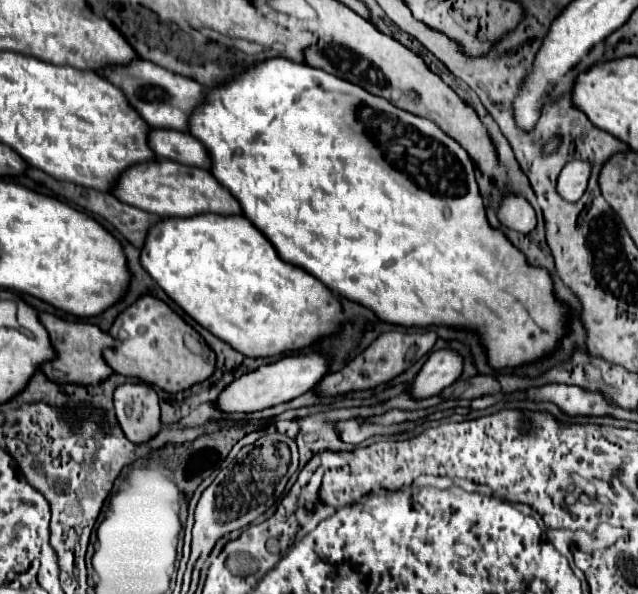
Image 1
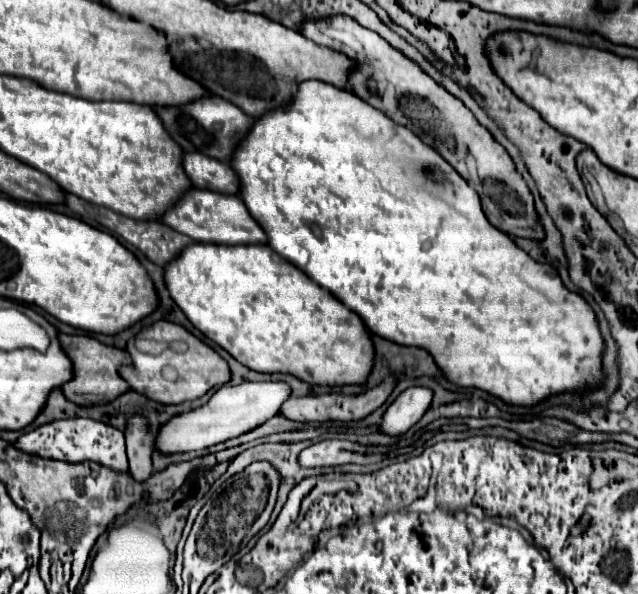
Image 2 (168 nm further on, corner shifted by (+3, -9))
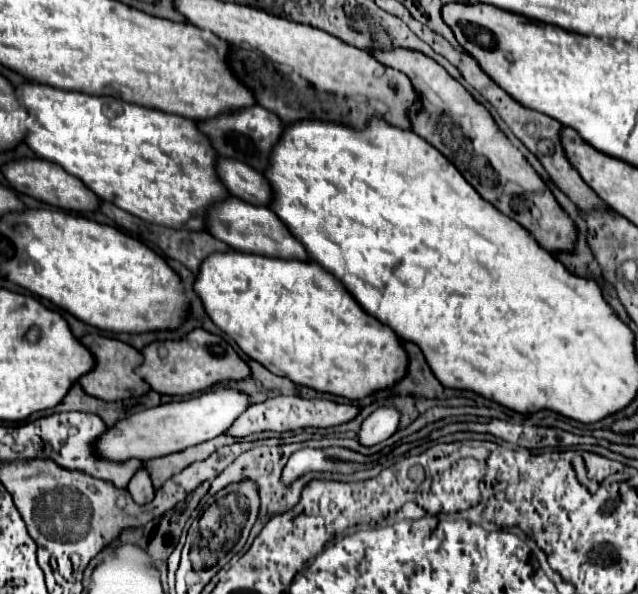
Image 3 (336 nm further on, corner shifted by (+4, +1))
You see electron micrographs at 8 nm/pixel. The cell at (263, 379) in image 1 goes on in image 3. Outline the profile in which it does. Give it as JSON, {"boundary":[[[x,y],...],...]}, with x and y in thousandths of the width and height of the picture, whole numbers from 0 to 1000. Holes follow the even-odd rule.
{"boundary":[[[350,653],[340,660],[321,660],[299,673],[265,677],[246,687],[234,687],[202,704],[193,704],[180,717],[168,721],[165,731],[158,731],[146,744],[146,764],[171,778],[196,778],[205,771],[218,771],[230,778],[237,771],[252,771],[271,761],[284,761],[296,751],[315,747],[321,741],[350,731],[362,717],[362,710],[381,690],[387,690],[387,684],[390,684],[387,663],[378,663],[362,653]]]}

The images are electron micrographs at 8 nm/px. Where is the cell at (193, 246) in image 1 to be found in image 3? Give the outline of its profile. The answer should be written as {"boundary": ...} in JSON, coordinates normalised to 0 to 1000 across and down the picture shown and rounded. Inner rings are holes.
{"boundary":[[[384,424],[334,428],[318,441],[318,455],[306,471],[306,492],[318,505],[328,535],[359,562],[390,603],[406,606],[422,626],[453,636],[469,650],[544,673],[566,673],[619,650],[638,630],[641,599],[632,572],[607,545],[575,529],[547,488],[494,441],[440,438]]]}

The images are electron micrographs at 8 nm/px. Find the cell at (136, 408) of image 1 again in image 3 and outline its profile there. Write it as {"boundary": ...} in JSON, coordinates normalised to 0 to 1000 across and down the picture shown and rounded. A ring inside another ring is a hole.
{"boundary":[[[218,791],[218,795],[205,805],[199,825],[202,825],[205,838],[208,838],[215,848],[234,848],[234,845],[240,842],[240,835],[243,835],[243,825],[240,825],[240,818],[237,818],[237,805],[234,805],[234,795],[230,795],[230,791]]]}

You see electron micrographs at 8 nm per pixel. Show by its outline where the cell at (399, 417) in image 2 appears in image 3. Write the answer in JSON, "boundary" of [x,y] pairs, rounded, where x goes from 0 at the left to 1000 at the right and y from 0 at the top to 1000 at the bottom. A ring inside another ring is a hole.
{"boundary":[[[591,687],[566,714],[560,741],[566,751],[588,751],[619,731],[625,717],[625,694],[619,687]]]}

